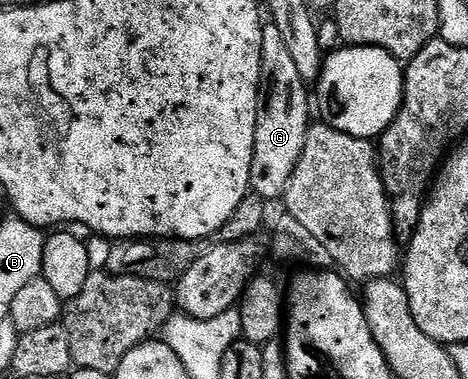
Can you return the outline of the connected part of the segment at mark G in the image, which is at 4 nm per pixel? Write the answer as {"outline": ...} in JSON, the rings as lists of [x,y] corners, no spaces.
{"outline":[[[268,23],[263,30],[263,41],[261,42],[261,62],[263,63],[263,80],[271,89],[266,89],[265,103],[262,105],[257,130],[255,131],[255,149],[253,150],[253,166],[251,167],[251,188],[254,195],[263,197],[264,201],[278,201],[283,191],[289,186],[289,180],[293,178],[293,172],[297,170],[297,164],[301,158],[301,152],[305,150],[305,138],[307,131],[313,123],[313,100],[307,97],[308,81],[301,78],[297,66],[293,63],[293,57],[281,38],[281,30],[277,26]]]}

